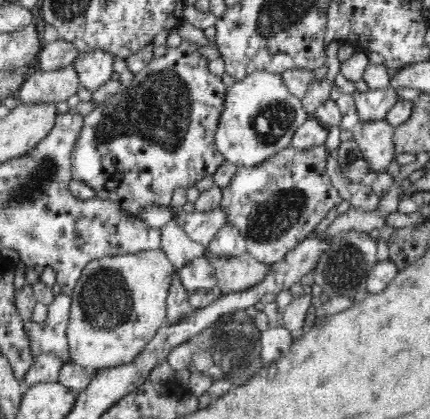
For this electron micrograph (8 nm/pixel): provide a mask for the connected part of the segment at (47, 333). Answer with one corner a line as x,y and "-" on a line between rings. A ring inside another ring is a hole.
61,293
49,303
45,321
24,324
25,334
32,346
33,357
43,352
55,352
65,360
65,363
71,362
68,352
71,307
71,296

